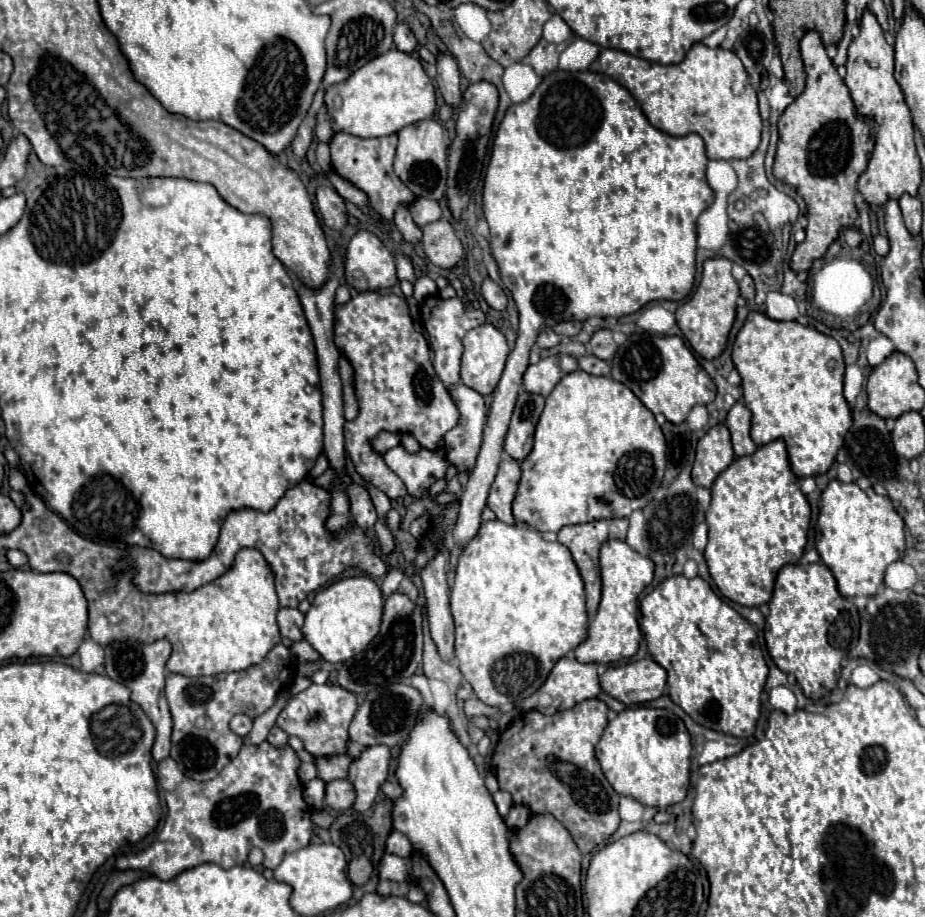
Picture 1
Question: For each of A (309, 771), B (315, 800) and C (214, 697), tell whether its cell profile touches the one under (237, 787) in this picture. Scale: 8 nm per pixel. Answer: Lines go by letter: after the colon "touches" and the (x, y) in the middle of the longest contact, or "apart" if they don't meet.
A: touches (298, 774)
B: touches (304, 800)
C: touches (207, 779)

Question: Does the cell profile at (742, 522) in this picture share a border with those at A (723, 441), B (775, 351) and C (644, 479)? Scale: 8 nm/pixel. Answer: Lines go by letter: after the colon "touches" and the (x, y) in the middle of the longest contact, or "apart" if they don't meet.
A: touches (721, 471)
B: touches (787, 454)
C: apart

